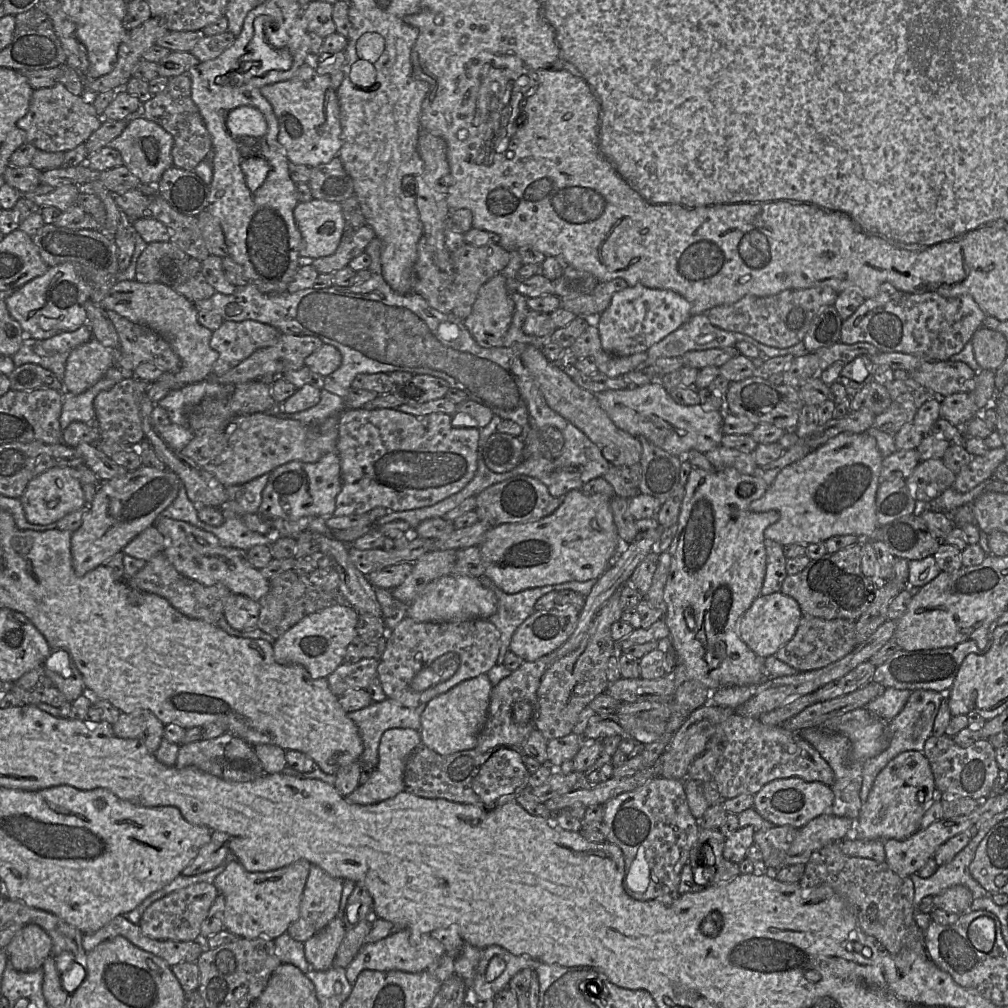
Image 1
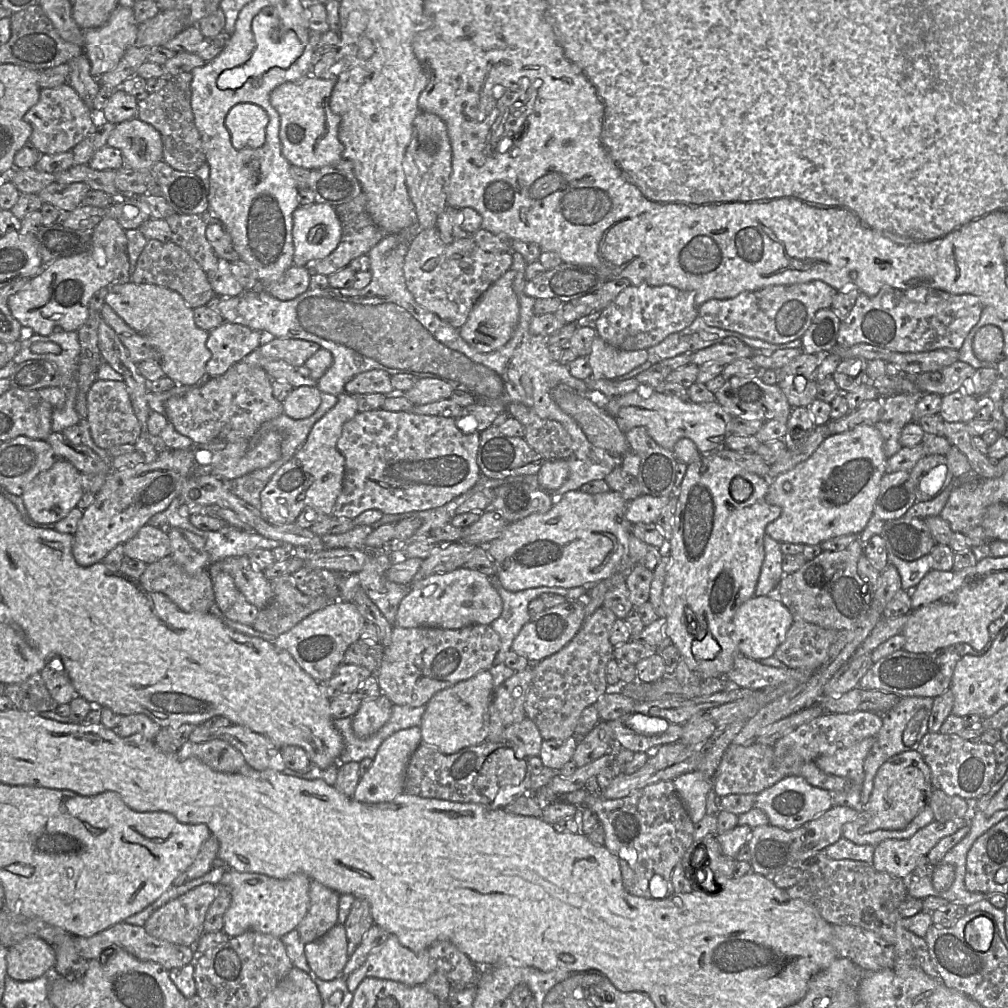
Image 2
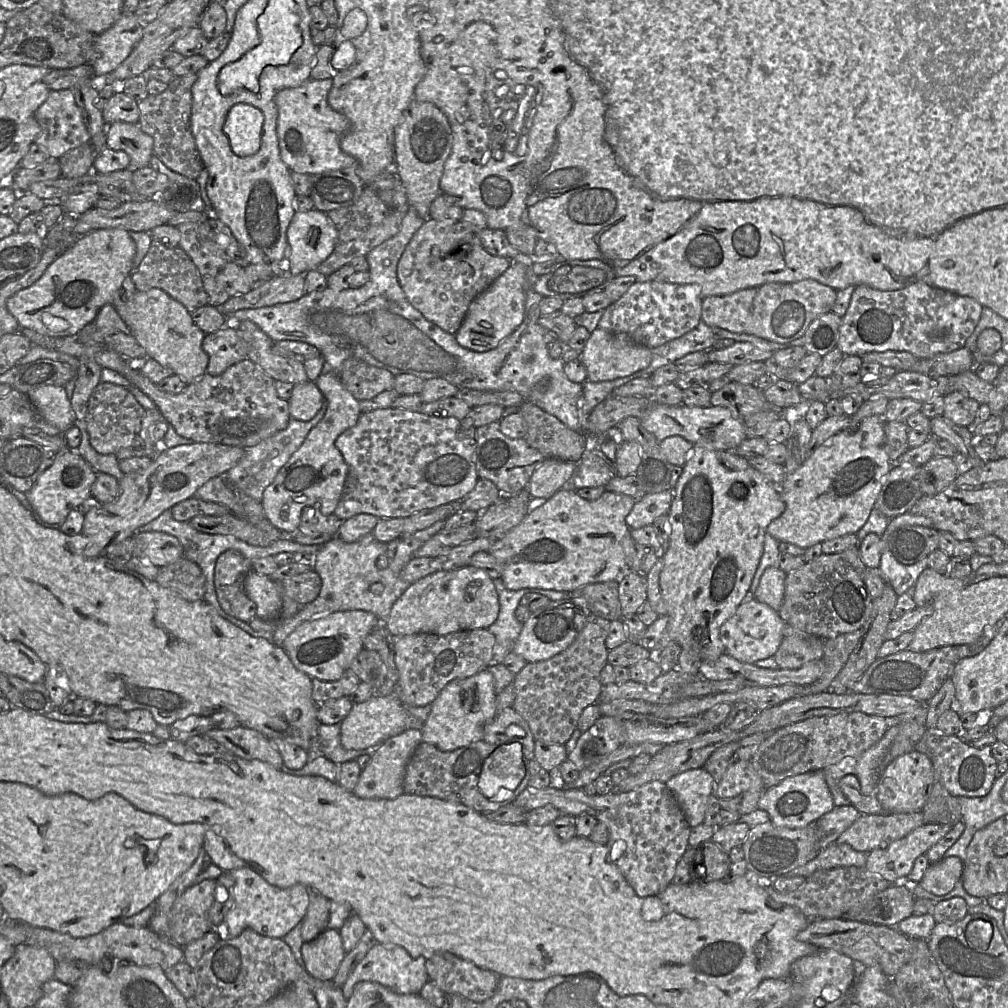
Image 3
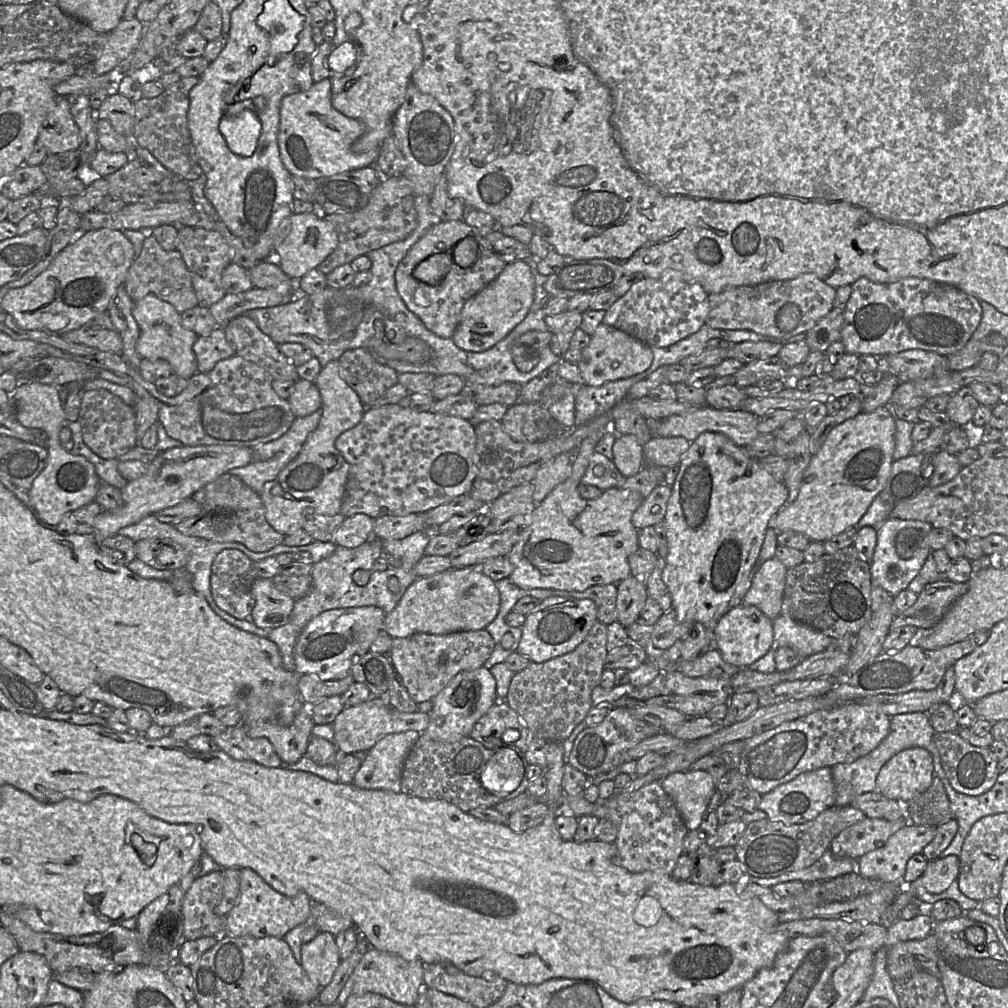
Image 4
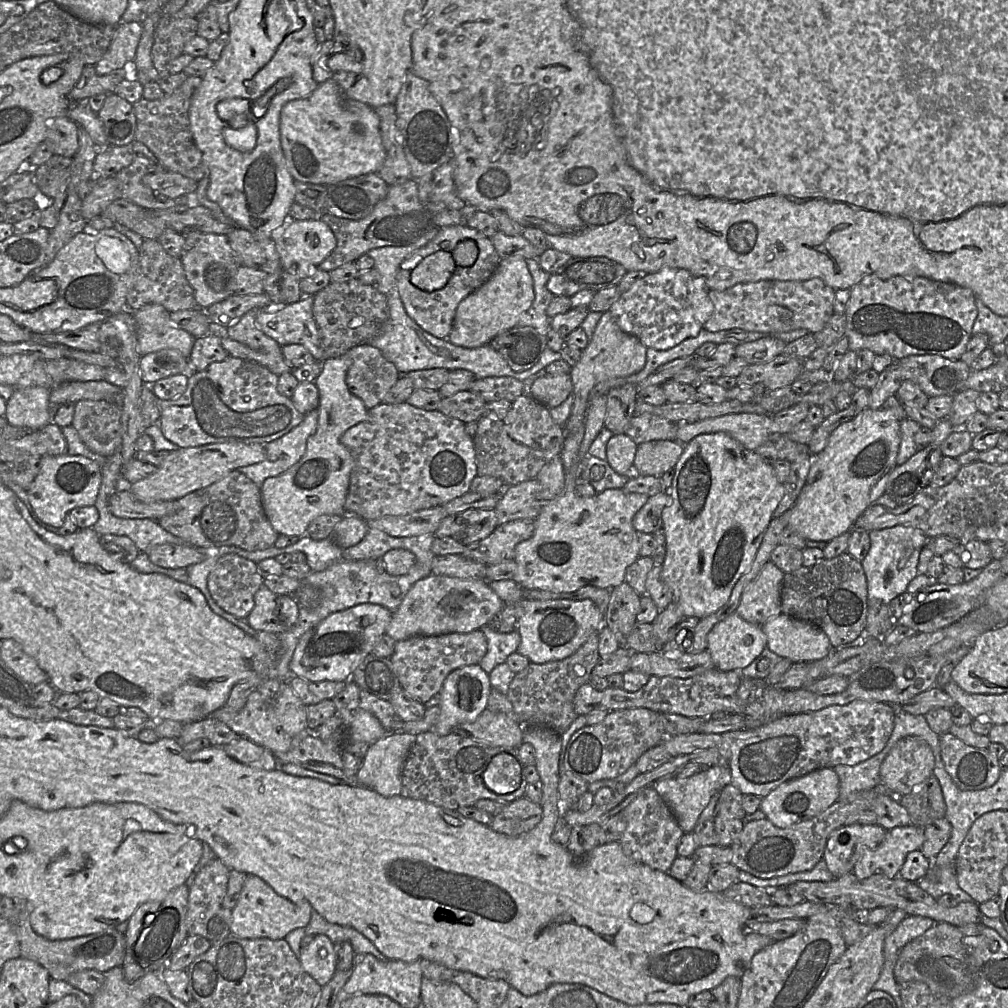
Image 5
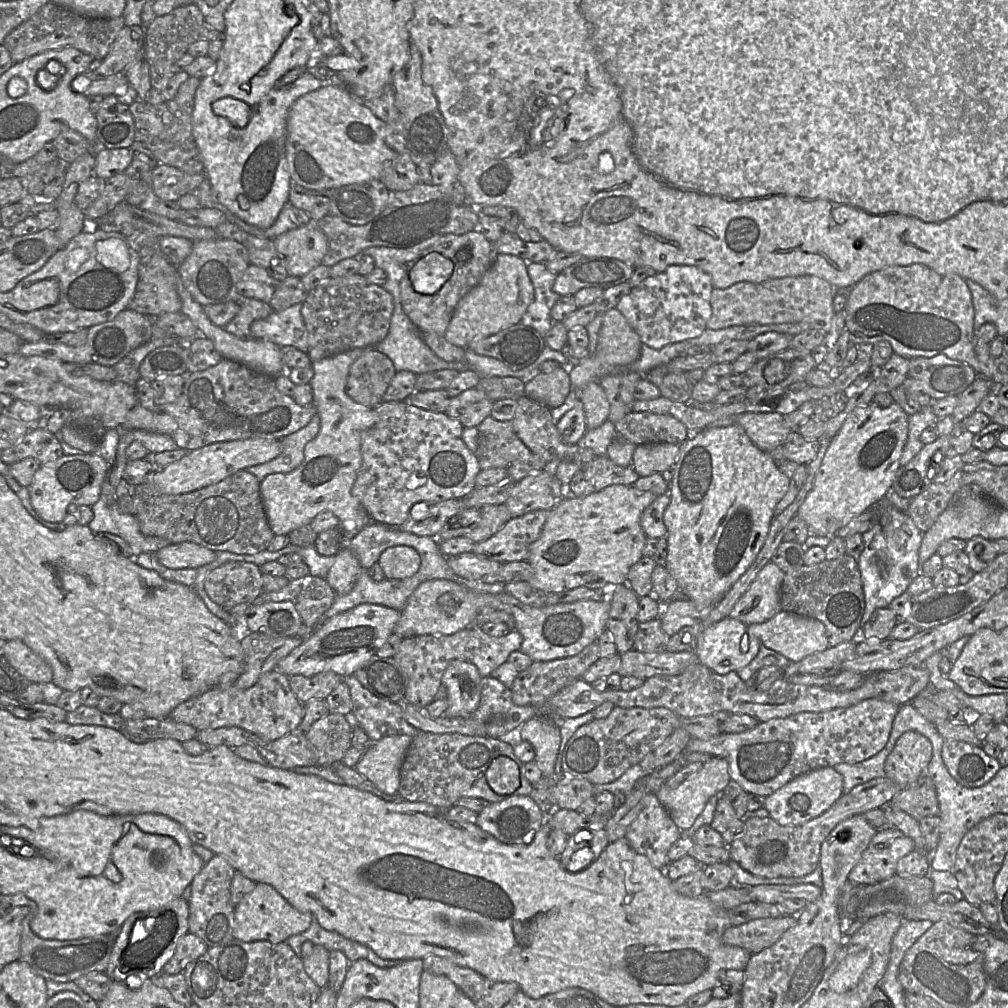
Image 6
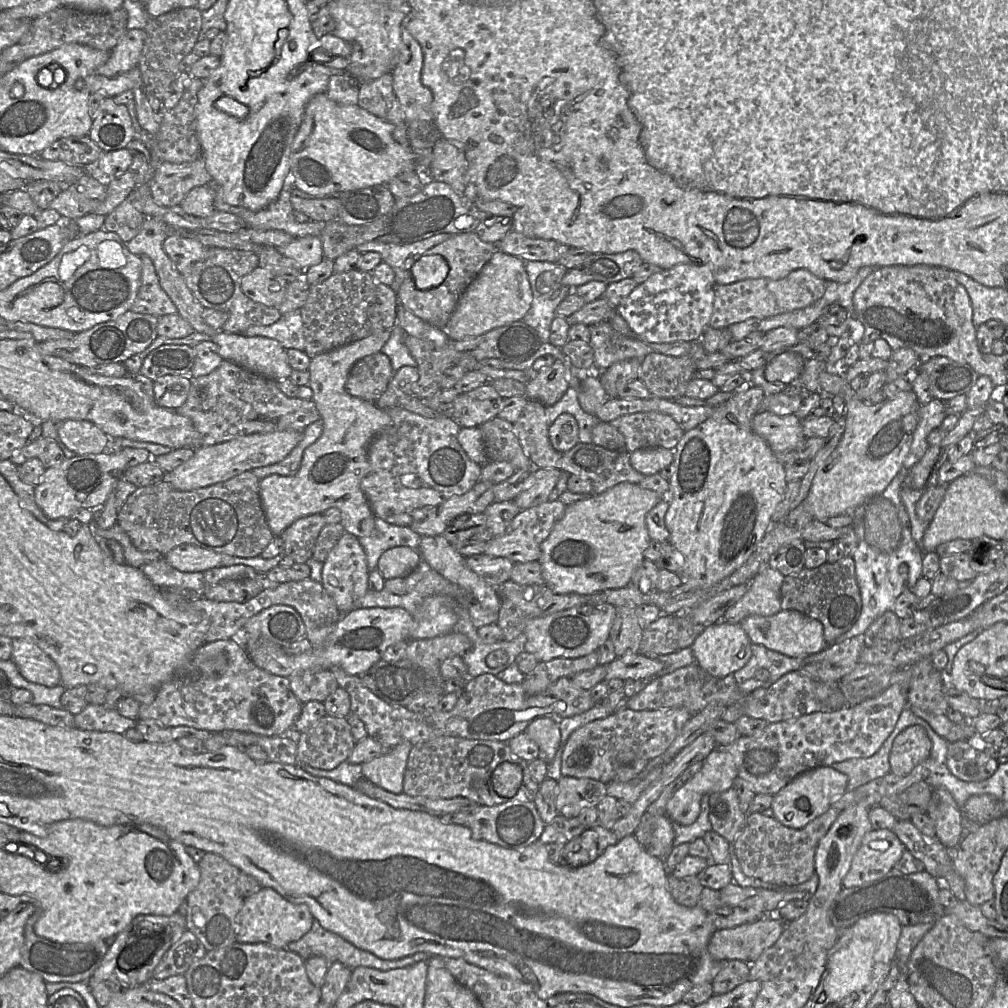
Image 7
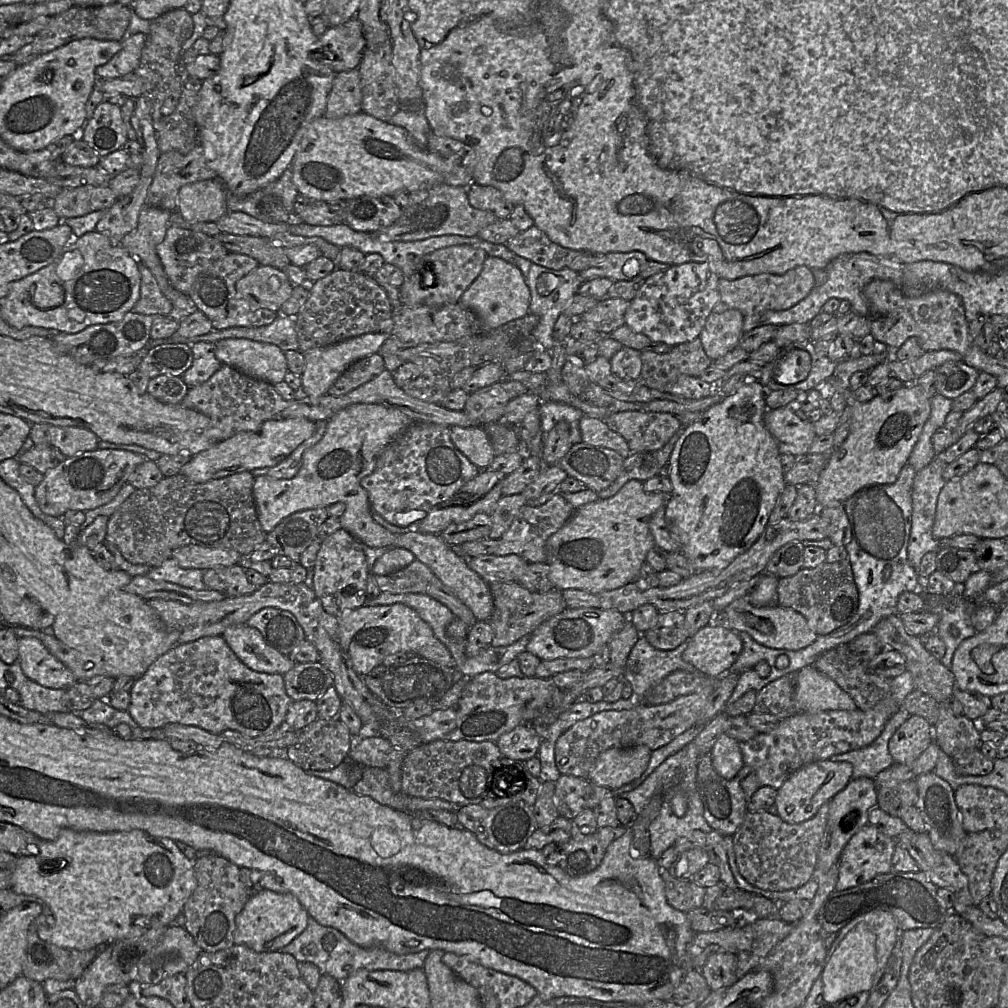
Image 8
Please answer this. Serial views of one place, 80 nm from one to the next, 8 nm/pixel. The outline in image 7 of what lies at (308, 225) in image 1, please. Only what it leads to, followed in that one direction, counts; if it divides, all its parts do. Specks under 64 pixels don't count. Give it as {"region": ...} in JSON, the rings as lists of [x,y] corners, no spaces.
{"region":[[[320,236],[294,238],[288,245],[277,249],[284,257],[294,260],[300,270],[306,270],[324,259]]]}

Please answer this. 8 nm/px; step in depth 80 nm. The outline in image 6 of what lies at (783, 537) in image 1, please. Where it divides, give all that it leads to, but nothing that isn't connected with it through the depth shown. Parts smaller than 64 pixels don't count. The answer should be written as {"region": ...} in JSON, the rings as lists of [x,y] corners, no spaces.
{"region":[[[896,402],[888,407],[870,403],[849,414],[831,439],[812,489],[796,514],[806,522],[810,534],[836,536],[840,528],[885,497],[901,466],[900,458],[908,438],[908,419]]]}

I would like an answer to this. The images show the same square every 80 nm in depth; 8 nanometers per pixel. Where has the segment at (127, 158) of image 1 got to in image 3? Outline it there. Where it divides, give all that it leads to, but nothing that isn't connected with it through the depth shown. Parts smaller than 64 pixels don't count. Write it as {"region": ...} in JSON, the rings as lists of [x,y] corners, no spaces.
{"region":[[[115,122],[106,127],[106,146],[124,151],[134,169],[146,167],[153,154],[154,140],[137,123]]]}

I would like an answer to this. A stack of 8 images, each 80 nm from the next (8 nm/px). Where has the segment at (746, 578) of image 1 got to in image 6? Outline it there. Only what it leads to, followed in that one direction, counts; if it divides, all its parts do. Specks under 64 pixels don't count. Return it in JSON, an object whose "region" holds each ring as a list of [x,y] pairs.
{"region":[[[737,425],[725,427],[708,427],[690,436],[680,445],[680,450],[673,470],[673,478],[669,483],[670,502],[663,514],[663,522],[667,528],[668,554],[665,568],[677,581],[679,595],[693,601],[698,606],[716,605],[730,590],[733,584],[746,572],[764,544],[774,519],[776,505],[784,497],[789,488],[790,478],[783,474],[768,452],[758,448],[747,436],[745,430]]]}

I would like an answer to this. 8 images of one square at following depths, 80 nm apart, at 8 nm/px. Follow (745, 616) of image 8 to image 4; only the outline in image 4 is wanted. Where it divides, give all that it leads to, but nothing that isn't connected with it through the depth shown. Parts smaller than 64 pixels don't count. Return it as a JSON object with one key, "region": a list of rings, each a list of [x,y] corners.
{"region":[[[780,614],[773,620],[772,649],[787,646],[804,658],[823,652],[833,639],[823,632]]]}

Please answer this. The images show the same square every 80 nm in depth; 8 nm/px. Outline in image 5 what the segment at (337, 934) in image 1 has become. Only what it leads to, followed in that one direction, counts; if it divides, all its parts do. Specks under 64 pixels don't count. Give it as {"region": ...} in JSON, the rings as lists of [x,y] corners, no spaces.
{"region":[[[315,935],[309,945],[301,947],[299,961],[303,969],[323,987],[337,970],[334,943],[326,935]]]}

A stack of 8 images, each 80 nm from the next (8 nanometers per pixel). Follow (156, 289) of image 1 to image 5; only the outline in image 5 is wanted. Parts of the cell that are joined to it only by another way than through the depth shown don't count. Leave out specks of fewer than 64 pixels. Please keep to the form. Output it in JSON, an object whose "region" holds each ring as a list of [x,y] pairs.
{"region":[[[146,304],[134,311],[134,318],[141,356],[163,349],[174,349],[189,359],[196,338],[180,329],[162,305]]]}

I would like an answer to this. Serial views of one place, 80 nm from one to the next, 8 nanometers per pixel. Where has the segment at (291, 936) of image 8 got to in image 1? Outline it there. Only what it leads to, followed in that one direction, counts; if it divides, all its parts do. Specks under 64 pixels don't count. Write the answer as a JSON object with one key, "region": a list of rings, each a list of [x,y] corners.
{"region":[[[230,858],[226,862],[225,870],[213,882],[219,894],[222,894],[225,898],[225,929],[237,937],[266,937],[272,940],[286,933],[291,924],[299,918],[300,904],[312,864],[305,859],[301,859],[274,871],[249,872],[234,858]]]}

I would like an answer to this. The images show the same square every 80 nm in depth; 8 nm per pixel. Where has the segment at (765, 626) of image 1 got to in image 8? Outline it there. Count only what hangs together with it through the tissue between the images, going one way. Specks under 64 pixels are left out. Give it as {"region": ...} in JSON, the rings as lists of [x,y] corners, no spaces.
{"region":[[[710,622],[690,637],[682,658],[706,676],[721,677],[730,671],[742,648],[735,630]]]}

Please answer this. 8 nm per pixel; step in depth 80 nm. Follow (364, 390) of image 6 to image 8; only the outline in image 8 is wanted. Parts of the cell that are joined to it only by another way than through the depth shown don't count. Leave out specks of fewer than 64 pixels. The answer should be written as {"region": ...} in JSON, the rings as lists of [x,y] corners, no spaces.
{"region":[[[374,353],[351,364],[329,388],[328,394],[340,396],[374,379],[385,369],[383,355]]]}

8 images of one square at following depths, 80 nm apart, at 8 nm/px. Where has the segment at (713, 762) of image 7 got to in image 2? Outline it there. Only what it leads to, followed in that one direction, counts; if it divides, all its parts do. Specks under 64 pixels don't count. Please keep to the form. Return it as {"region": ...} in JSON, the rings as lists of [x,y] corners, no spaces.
{"region":[[[695,770],[675,778],[673,785],[691,821],[698,823],[706,814],[706,798],[713,788],[713,779]]]}

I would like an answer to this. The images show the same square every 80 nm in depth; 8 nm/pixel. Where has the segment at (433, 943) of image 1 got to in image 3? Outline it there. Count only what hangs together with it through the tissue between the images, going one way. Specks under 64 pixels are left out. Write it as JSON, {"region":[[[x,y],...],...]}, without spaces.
{"region":[[[375,944],[355,967],[342,986],[344,997],[348,1000],[357,983],[361,981],[377,982],[398,994],[419,994],[429,980],[424,957],[413,958],[403,947],[397,945]]]}

